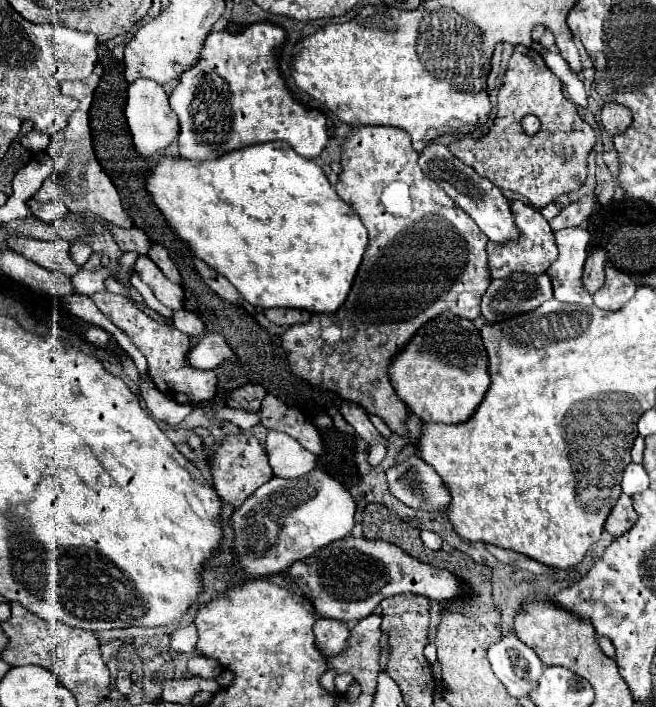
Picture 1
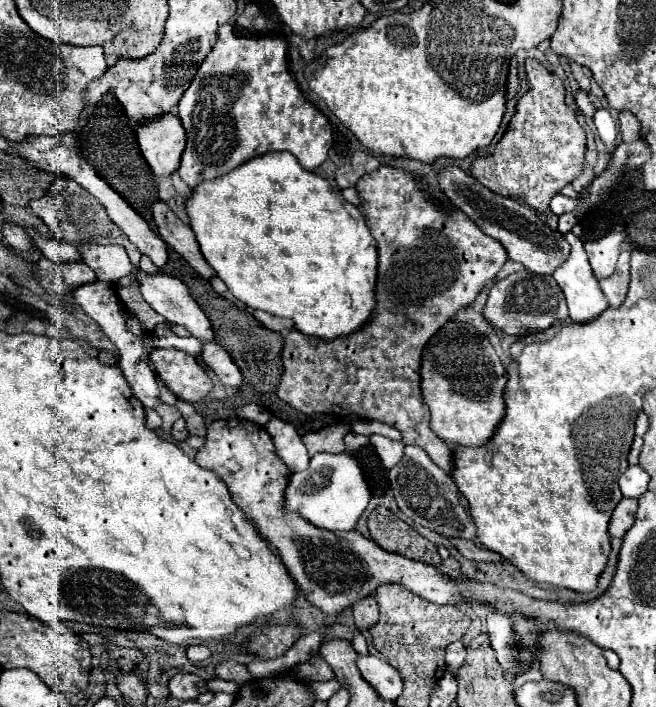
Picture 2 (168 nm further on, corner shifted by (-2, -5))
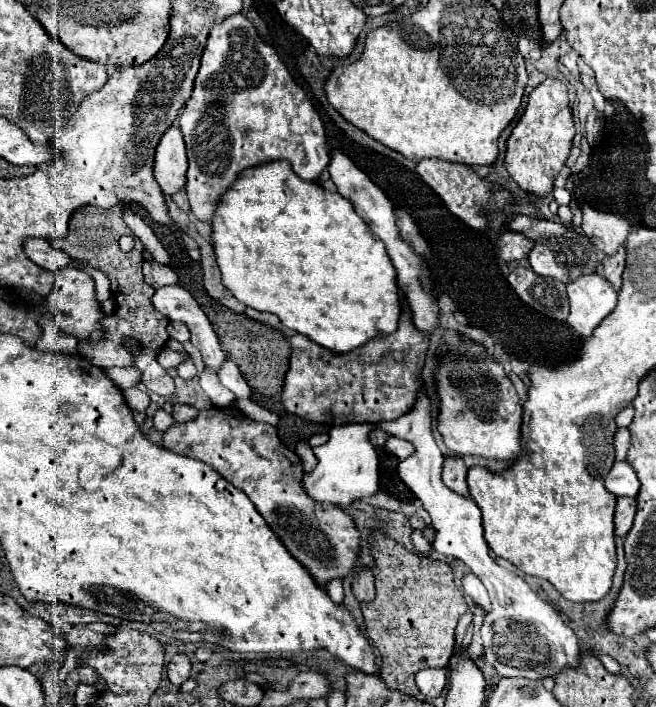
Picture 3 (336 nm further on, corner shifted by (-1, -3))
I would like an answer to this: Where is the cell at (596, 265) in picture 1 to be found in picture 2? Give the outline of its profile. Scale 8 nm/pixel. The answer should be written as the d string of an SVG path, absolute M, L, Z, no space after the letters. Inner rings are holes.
M612 230L606 236L596 238L596 240L588 240L584 244L590 266L592 266L594 274L596 274L596 278L606 278L606 276L610 276L614 272L616 260L618 260L618 256L622 252L622 242L624 240L626 240L624 232Z

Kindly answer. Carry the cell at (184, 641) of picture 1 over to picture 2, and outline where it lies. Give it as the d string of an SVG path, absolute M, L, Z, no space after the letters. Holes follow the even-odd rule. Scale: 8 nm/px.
M190 646L186 652L188 652L188 658L192 662L202 662L202 660L208 660L212 656L208 646Z

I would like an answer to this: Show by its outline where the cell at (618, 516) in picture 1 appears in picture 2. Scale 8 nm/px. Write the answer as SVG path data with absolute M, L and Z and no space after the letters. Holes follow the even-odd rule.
M622 498L620 500L620 504L616 506L616 510L612 514L612 520L610 520L610 528L608 528L610 536L624 538L624 534L634 524L636 508L638 508L638 500L630 500L630 498Z

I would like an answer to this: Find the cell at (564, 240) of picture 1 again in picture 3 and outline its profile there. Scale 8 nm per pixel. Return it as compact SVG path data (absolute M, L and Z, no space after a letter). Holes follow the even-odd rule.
M597 272L583 274L583 278L569 282L567 296L571 304L567 322L581 336L589 336L617 304L617 292Z

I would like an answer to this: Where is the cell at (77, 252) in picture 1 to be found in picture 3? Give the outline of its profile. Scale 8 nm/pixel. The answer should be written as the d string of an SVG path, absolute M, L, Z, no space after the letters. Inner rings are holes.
M75 266L63 268L61 272L57 272L55 286L53 286L47 300L49 300L49 308L55 316L55 322L61 330L65 330L67 334L73 334L75 338L95 340L101 336L99 320L103 318L103 310L95 298L95 284L93 284L93 278L89 274L85 274L83 270L79 270Z

